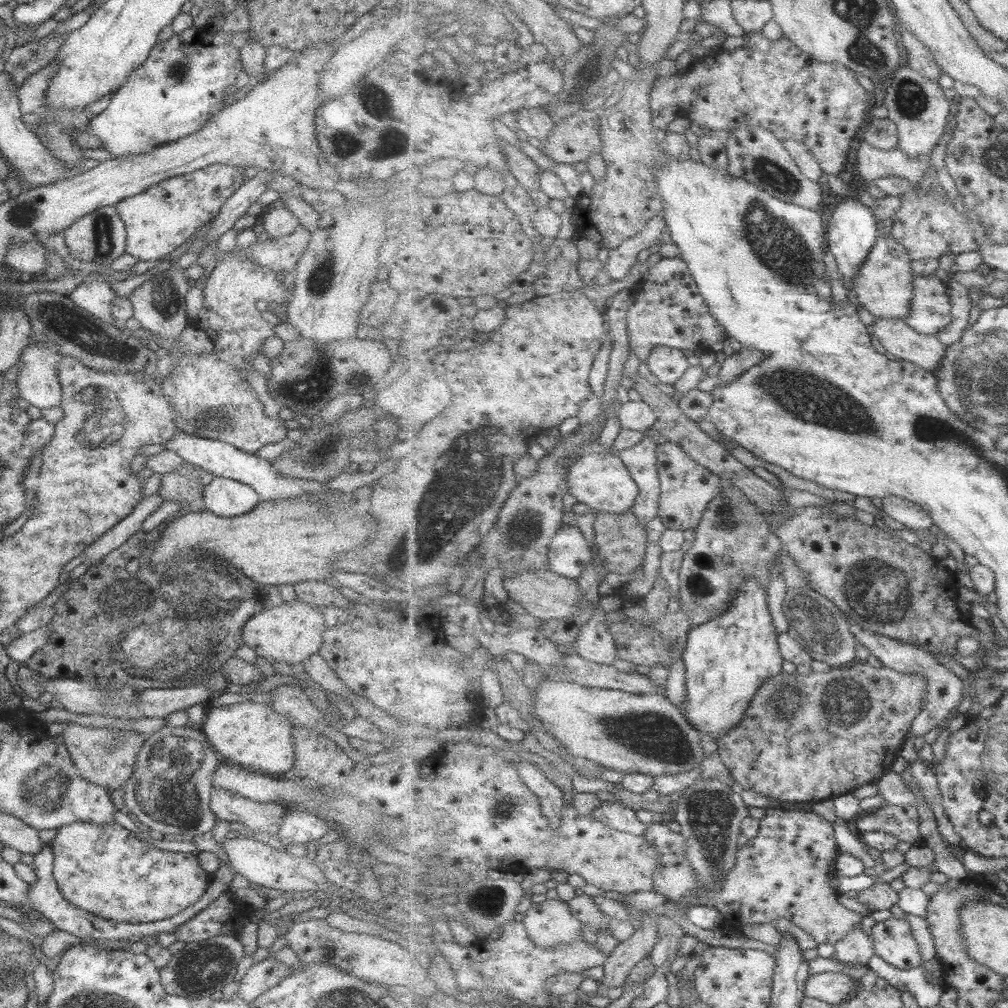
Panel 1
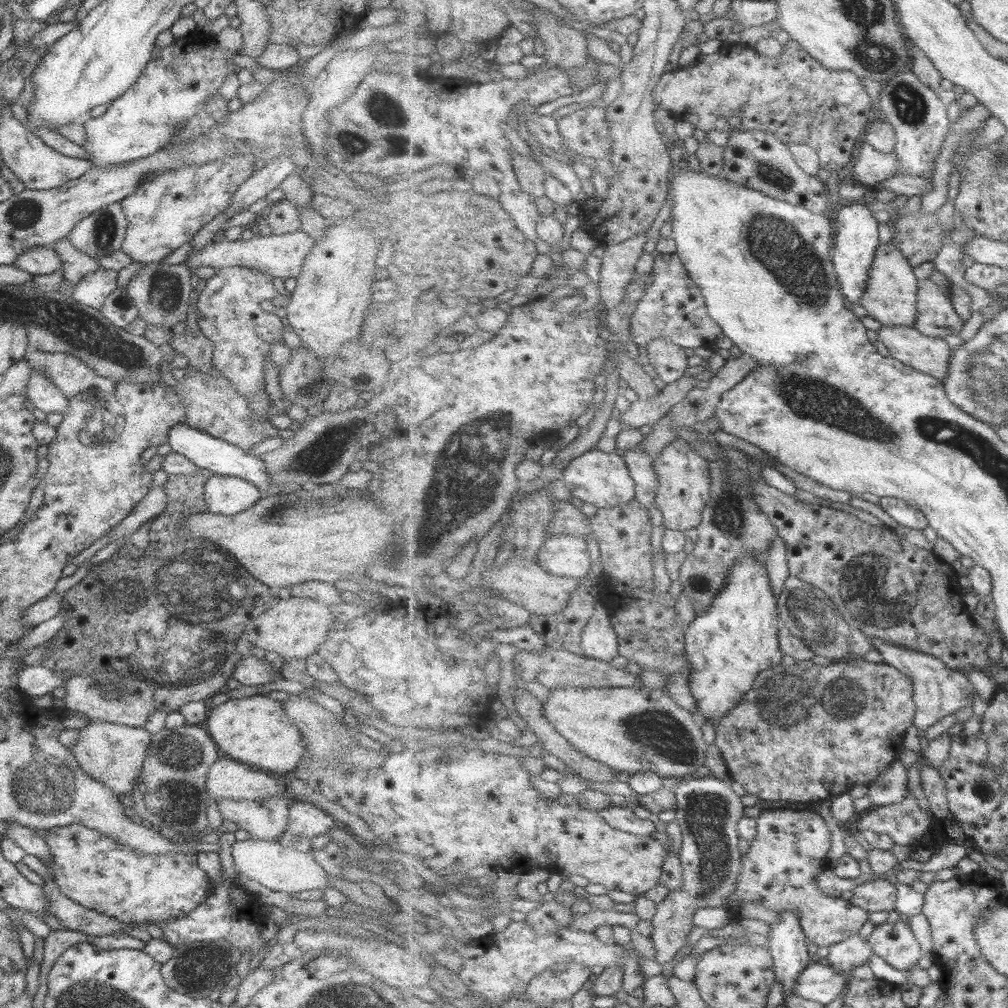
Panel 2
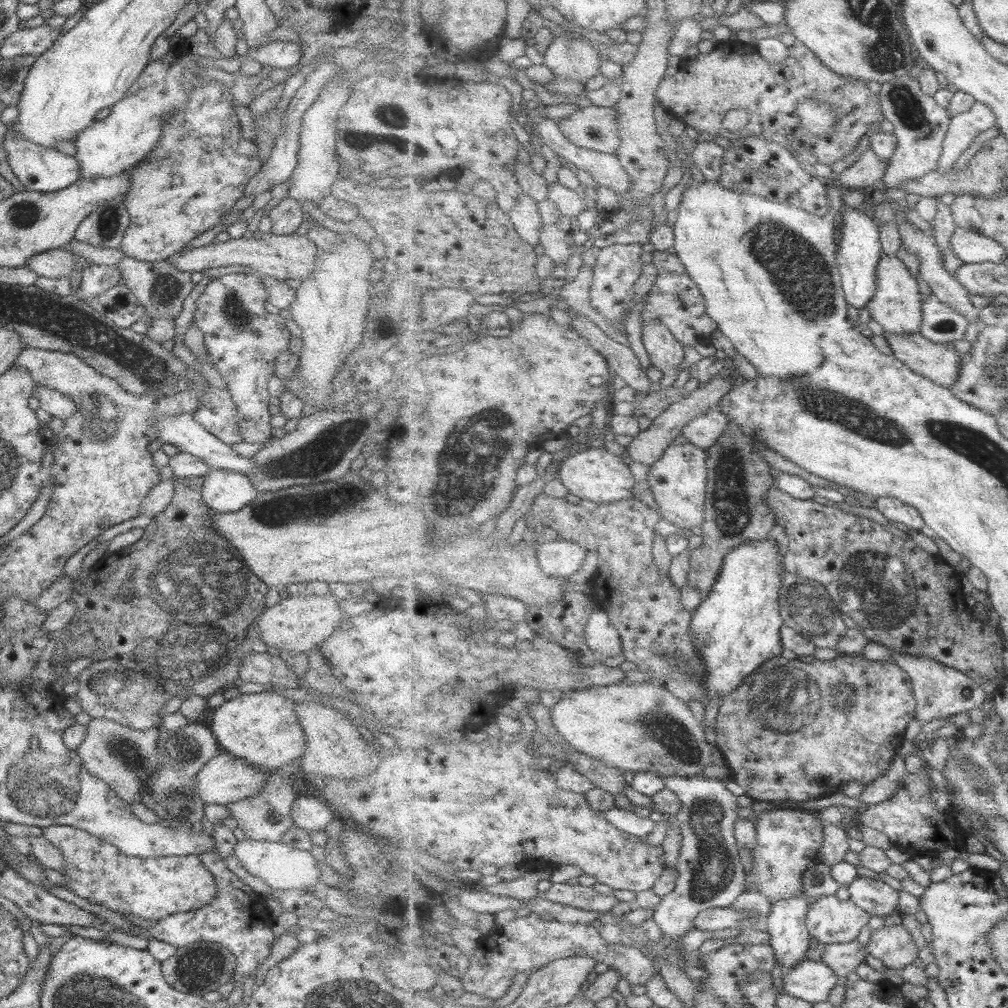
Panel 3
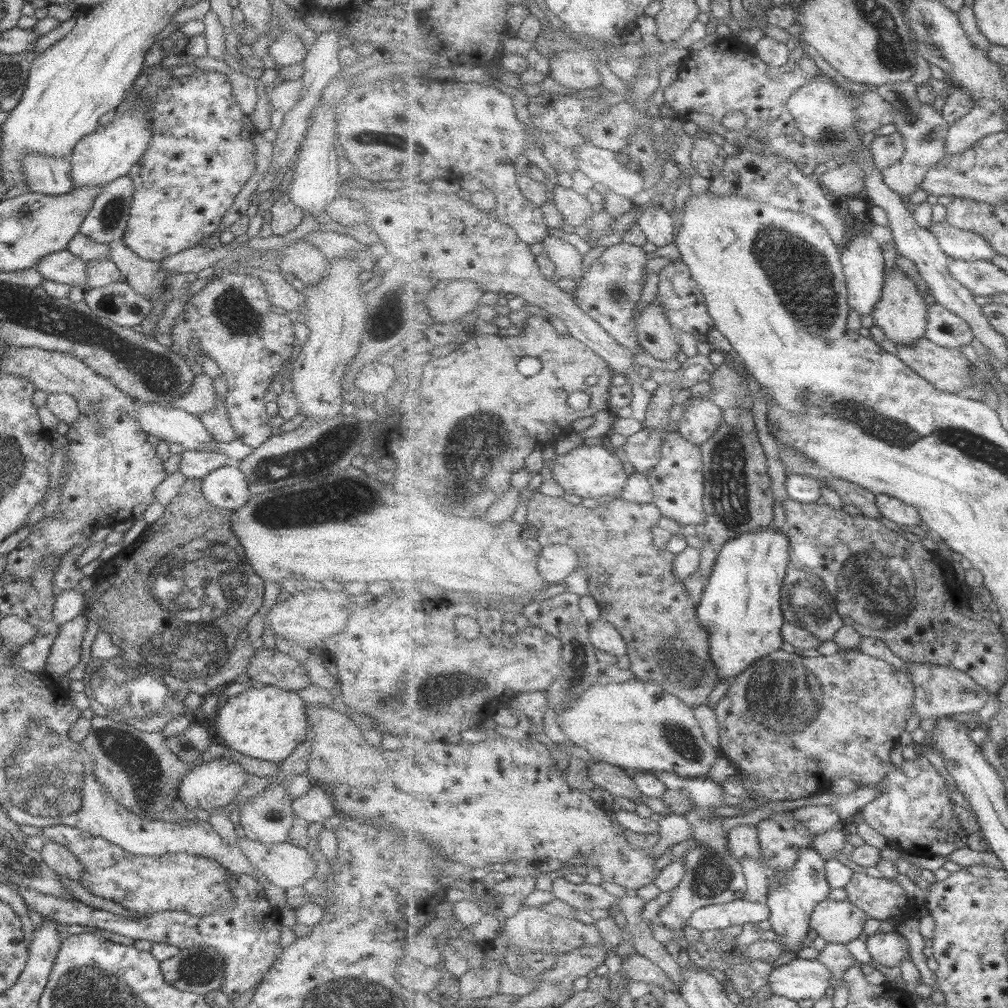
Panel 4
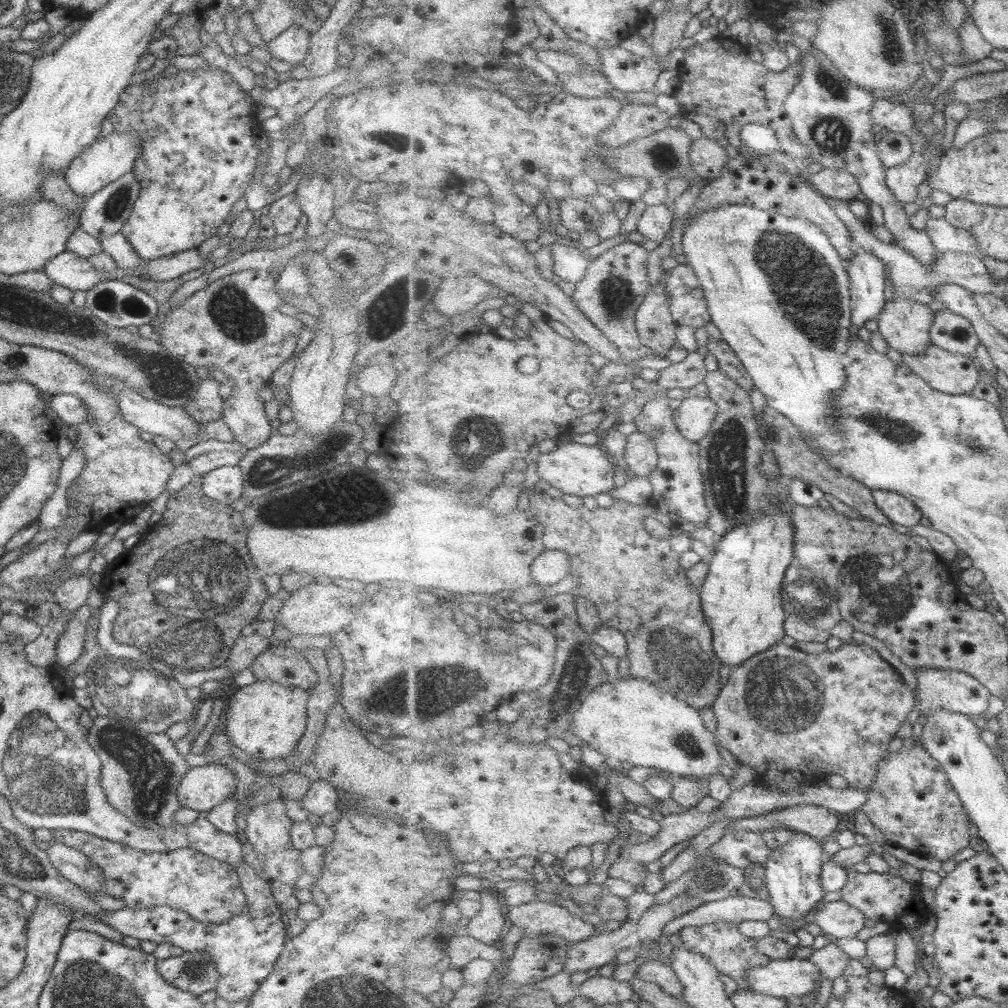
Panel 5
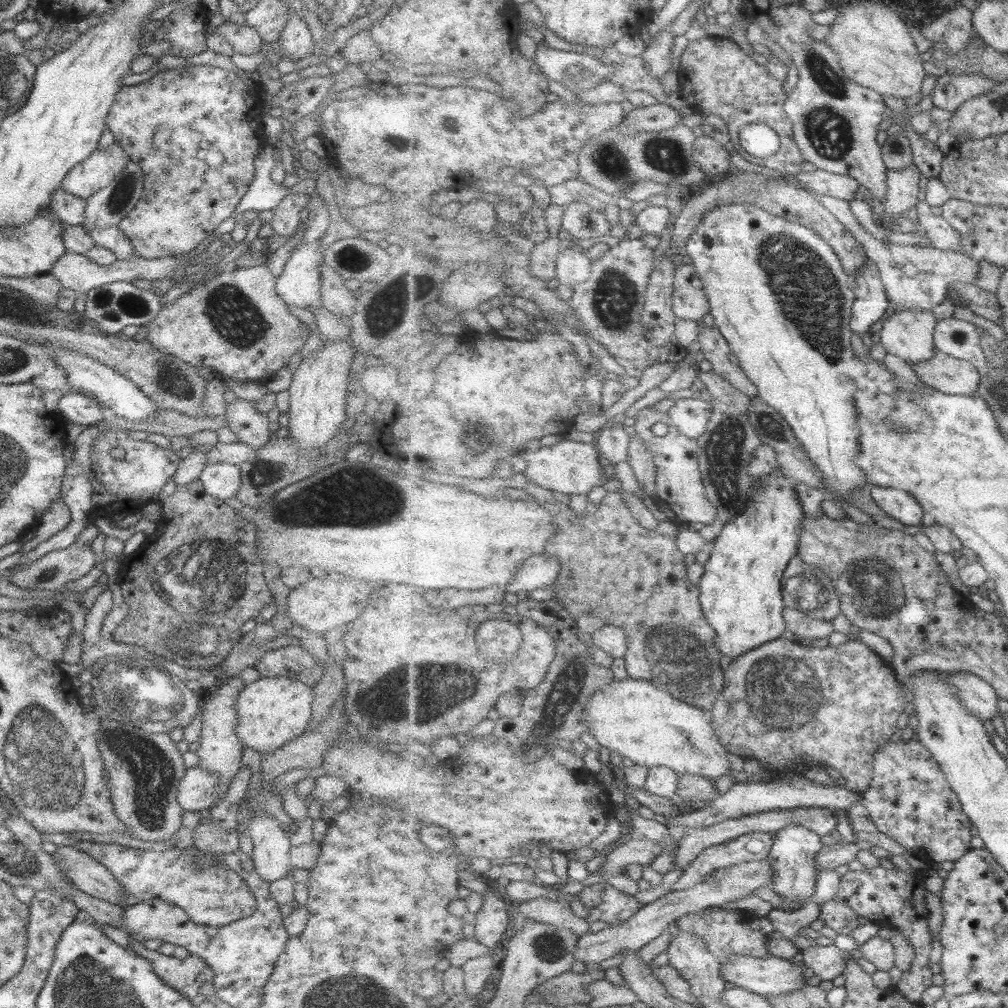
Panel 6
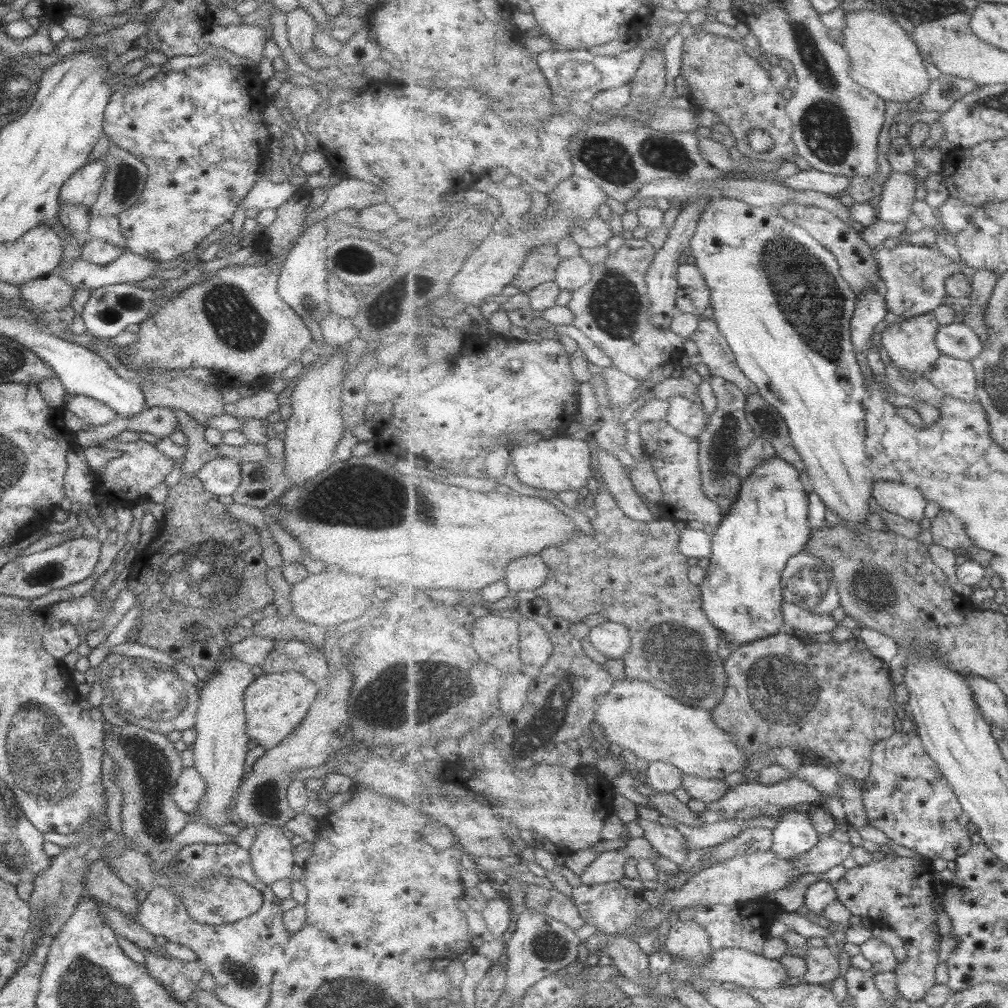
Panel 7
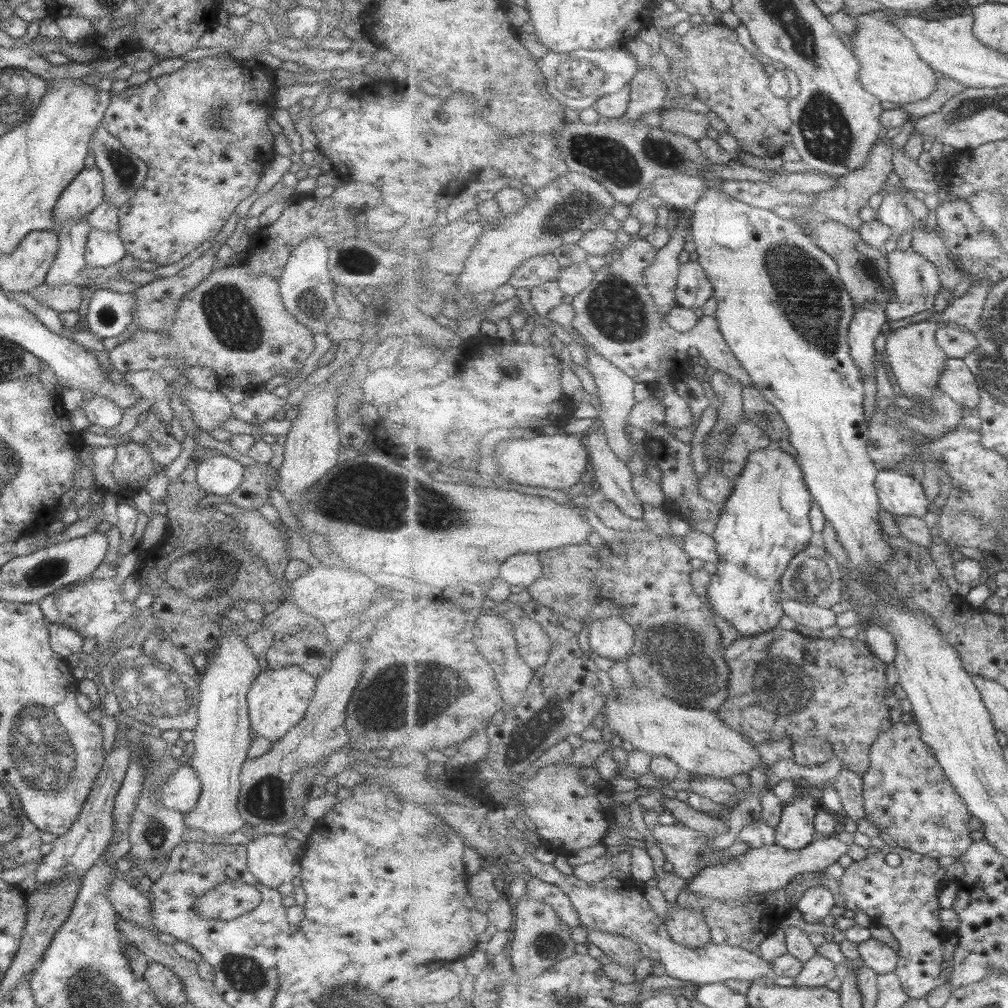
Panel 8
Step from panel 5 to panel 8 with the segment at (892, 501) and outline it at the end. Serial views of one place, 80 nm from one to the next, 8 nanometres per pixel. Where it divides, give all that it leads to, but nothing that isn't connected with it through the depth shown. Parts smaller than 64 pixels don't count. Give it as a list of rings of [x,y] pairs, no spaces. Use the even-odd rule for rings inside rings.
[[[880,469],[876,488],[882,509],[892,512],[893,515],[903,518],[909,516],[922,518],[931,508],[923,492],[921,480],[915,480],[911,475]]]

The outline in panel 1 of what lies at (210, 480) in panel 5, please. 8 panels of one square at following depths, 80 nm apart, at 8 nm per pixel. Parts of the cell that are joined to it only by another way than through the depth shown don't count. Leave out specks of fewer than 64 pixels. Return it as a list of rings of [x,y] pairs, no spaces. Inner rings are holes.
[[[215,476],[205,486],[201,501],[205,511],[224,518],[245,514],[261,502],[249,486]]]

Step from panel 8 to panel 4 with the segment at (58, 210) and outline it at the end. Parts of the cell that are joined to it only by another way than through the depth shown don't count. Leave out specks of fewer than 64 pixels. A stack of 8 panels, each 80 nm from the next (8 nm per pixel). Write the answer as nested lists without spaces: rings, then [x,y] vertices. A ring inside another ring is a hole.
[[[125,108],[105,126],[82,136],[73,146],[69,156],[70,177],[73,187],[81,188],[107,184],[126,176],[127,171],[147,150],[150,138],[150,120],[143,118],[145,108]]]

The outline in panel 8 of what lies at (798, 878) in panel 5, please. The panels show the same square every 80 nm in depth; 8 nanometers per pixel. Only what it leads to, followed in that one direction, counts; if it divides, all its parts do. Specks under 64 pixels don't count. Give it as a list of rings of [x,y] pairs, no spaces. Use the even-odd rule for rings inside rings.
[[[803,787],[802,796],[784,805],[781,822],[776,828],[776,844],[787,850],[800,850],[813,842],[816,831],[816,814],[821,810],[816,790]]]

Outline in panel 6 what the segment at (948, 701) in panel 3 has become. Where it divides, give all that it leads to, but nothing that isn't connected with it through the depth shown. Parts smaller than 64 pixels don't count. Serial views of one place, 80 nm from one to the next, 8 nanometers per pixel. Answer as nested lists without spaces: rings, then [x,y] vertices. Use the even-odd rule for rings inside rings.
[[[940,671],[940,678],[948,680],[956,688],[958,698],[965,708],[980,717],[981,720],[991,720],[997,714],[1001,714],[999,704],[997,704],[1000,696],[997,694],[996,688],[985,682],[979,675],[968,672]]]

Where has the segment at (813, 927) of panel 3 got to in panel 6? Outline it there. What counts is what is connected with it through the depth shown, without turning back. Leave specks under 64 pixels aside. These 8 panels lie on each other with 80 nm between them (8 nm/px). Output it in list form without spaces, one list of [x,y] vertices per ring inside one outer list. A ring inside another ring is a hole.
[[[836,898],[822,904],[820,918],[826,926],[843,935],[850,935],[864,921],[858,912]]]

